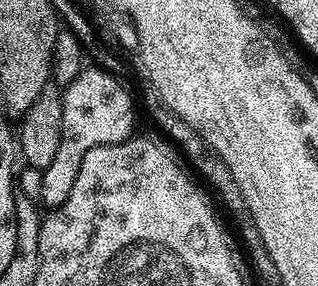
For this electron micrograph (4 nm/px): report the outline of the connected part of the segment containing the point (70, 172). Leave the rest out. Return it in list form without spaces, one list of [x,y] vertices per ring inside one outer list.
[[[85,66],[84,70],[74,77],[62,91],[62,141],[58,141],[58,154],[54,161],[42,169],[44,175],[40,179],[40,195],[38,199],[45,208],[55,209],[70,197],[70,189],[74,189],[74,180],[78,178],[78,169],[82,165],[82,157],[90,153],[90,149],[123,143],[133,138],[136,127],[136,107],[132,104],[132,95],[111,75],[100,67]]]

